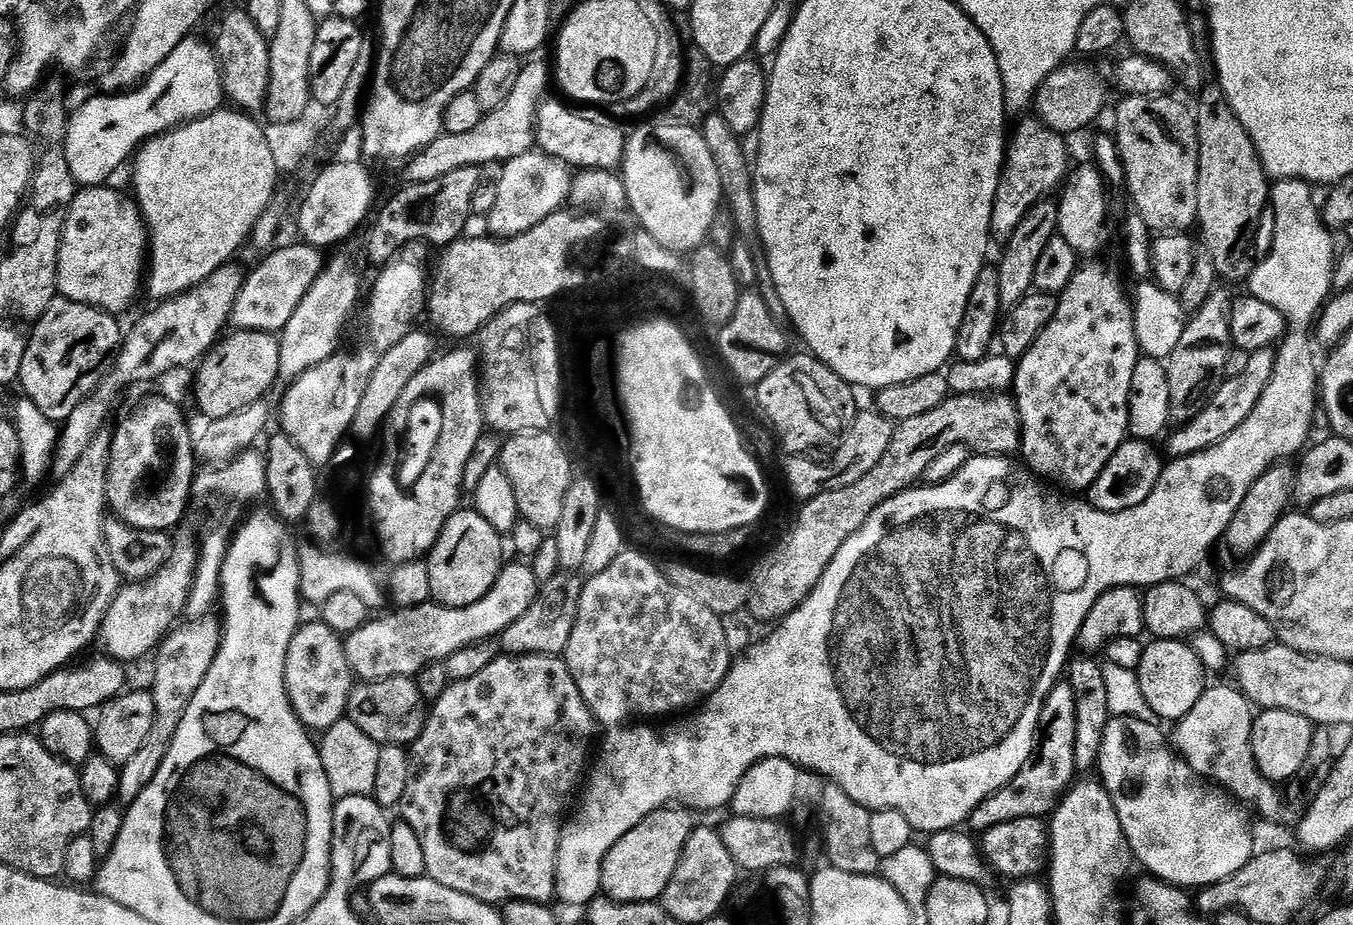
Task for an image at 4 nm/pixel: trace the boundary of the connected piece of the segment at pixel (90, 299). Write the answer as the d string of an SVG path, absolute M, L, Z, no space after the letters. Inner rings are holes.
M112 186L81 187L64 219L56 266L57 293L66 300L121 314L131 306L139 286L141 289L146 243L144 219L129 197L127 200Z

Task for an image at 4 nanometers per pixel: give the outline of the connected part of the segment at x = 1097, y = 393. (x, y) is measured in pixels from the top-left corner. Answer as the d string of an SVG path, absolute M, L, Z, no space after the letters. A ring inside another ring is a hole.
M1094 262L1086 263L1085 268L1077 267L1066 290L1059 293L1060 305L1054 318L1050 318L1050 326L1038 334L1034 346L1016 364L1016 379L1011 386L1020 412L1023 463L1039 479L1064 490L1091 488L1106 462L1129 439L1130 382L1134 366L1142 358L1135 334L1133 301L1127 295L1124 297L1124 288L1114 273L1090 263Z

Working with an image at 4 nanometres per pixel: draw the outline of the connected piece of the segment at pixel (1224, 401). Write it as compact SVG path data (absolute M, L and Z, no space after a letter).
M1265 350L1262 352L1251 353L1248 357L1246 371L1238 374L1238 378L1227 378L1211 393L1210 399L1205 403L1204 409L1197 416L1187 422L1181 423L1180 428L1172 437L1169 435L1168 452L1169 457L1179 458L1181 456L1193 456L1234 434L1246 418L1250 418L1250 410L1258 406L1258 398L1266 390L1266 386L1272 377L1274 362L1276 361L1276 352Z

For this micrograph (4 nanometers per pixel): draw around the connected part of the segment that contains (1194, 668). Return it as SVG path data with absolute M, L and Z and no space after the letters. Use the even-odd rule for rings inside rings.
M1153 639L1151 643L1145 646L1144 653L1140 656L1140 665L1135 665L1134 671L1151 710L1154 710L1161 721L1175 722L1194 710L1210 676L1204 669L1202 658L1188 642Z

